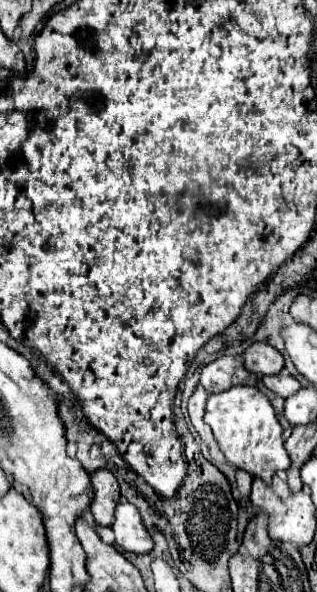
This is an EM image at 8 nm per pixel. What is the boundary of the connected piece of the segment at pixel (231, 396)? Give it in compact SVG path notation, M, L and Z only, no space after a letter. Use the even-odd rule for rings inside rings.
M231 387L223 393L211 395L205 407L205 423L213 429L225 459L233 467L243 469L265 483L271 483L271 477L279 469L287 469L291 465L283 447L283 429L277 421L275 409L257 387Z

